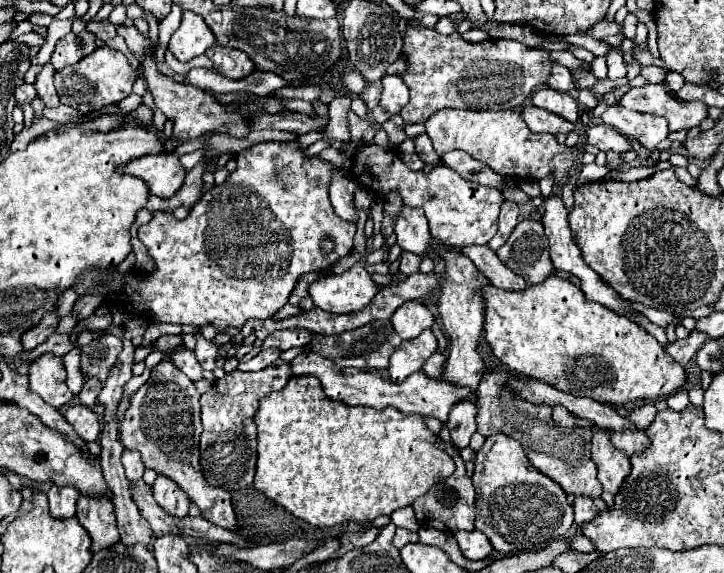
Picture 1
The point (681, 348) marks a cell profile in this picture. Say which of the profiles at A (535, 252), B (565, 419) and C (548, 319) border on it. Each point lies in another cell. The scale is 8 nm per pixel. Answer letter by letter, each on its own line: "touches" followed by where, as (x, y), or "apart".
A: apart
B: apart
C: touches (672, 357)

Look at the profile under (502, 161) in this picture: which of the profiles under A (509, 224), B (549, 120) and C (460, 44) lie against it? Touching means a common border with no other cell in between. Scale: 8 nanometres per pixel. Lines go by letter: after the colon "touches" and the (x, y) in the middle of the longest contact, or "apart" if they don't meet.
A: apart
B: touches (530, 129)
C: touches (472, 109)

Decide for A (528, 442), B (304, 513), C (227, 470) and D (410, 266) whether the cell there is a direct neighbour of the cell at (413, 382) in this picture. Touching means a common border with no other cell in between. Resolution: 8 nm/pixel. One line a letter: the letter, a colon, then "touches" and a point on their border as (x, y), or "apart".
A: touches (477, 396)
B: touches (356, 405)
C: touches (291, 369)
D: apart

